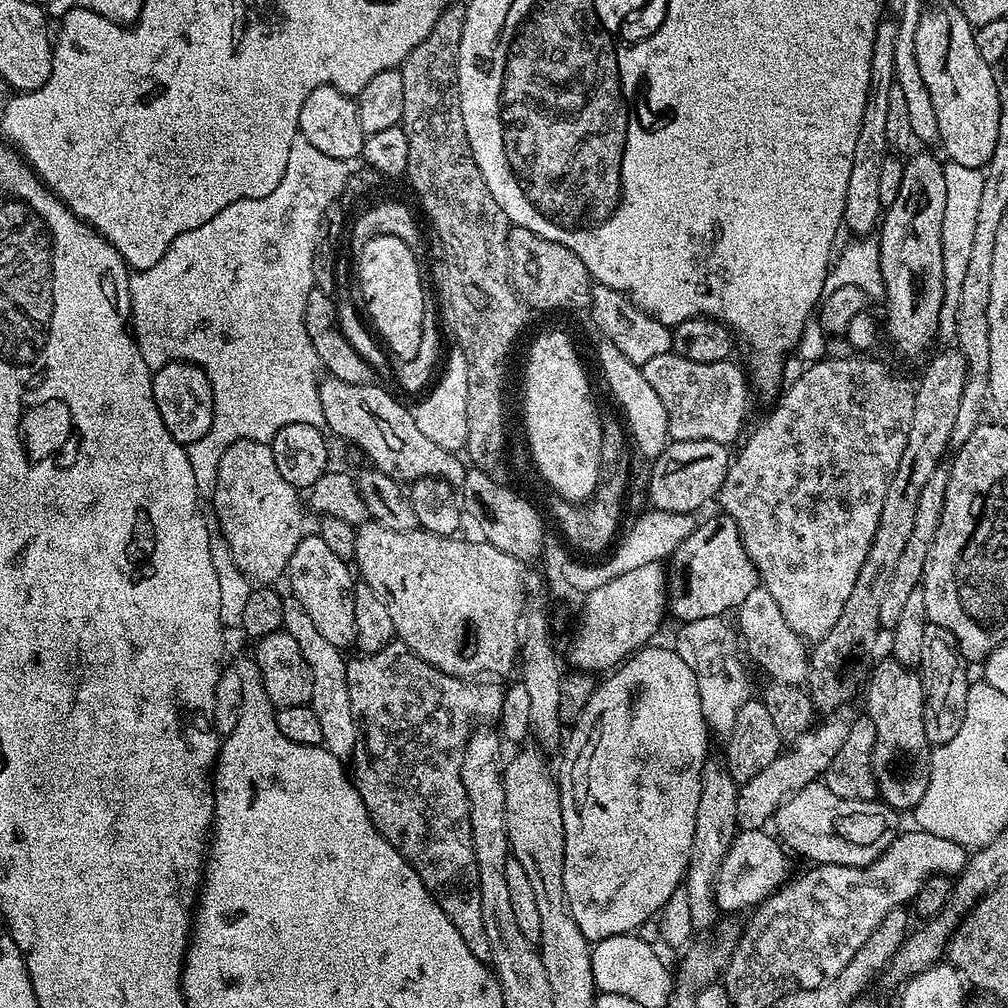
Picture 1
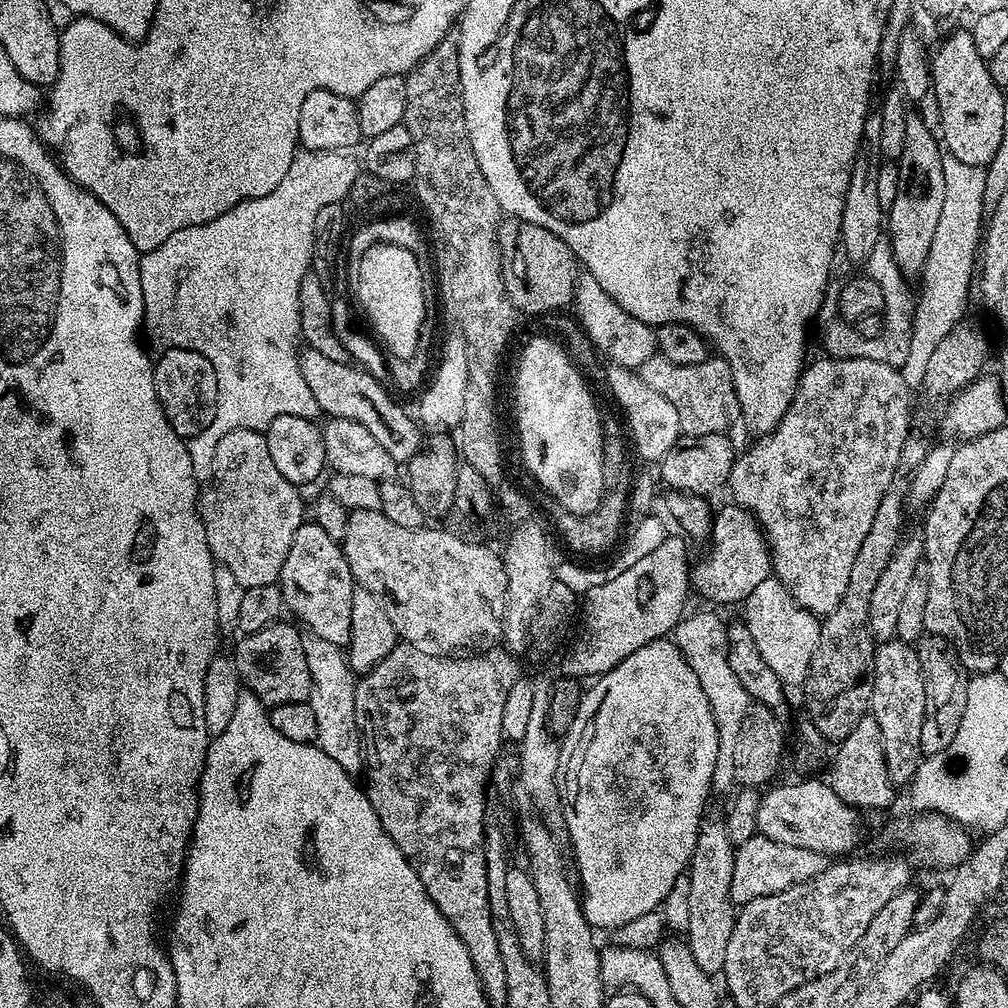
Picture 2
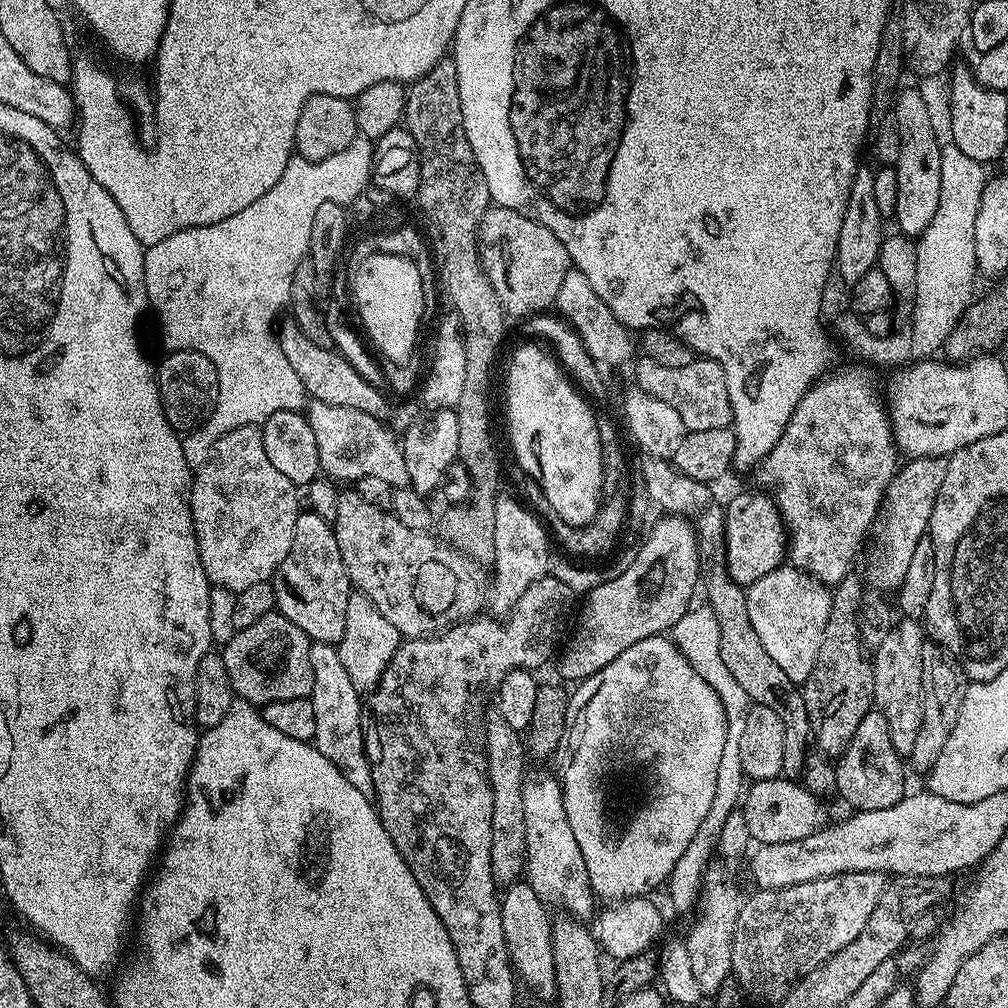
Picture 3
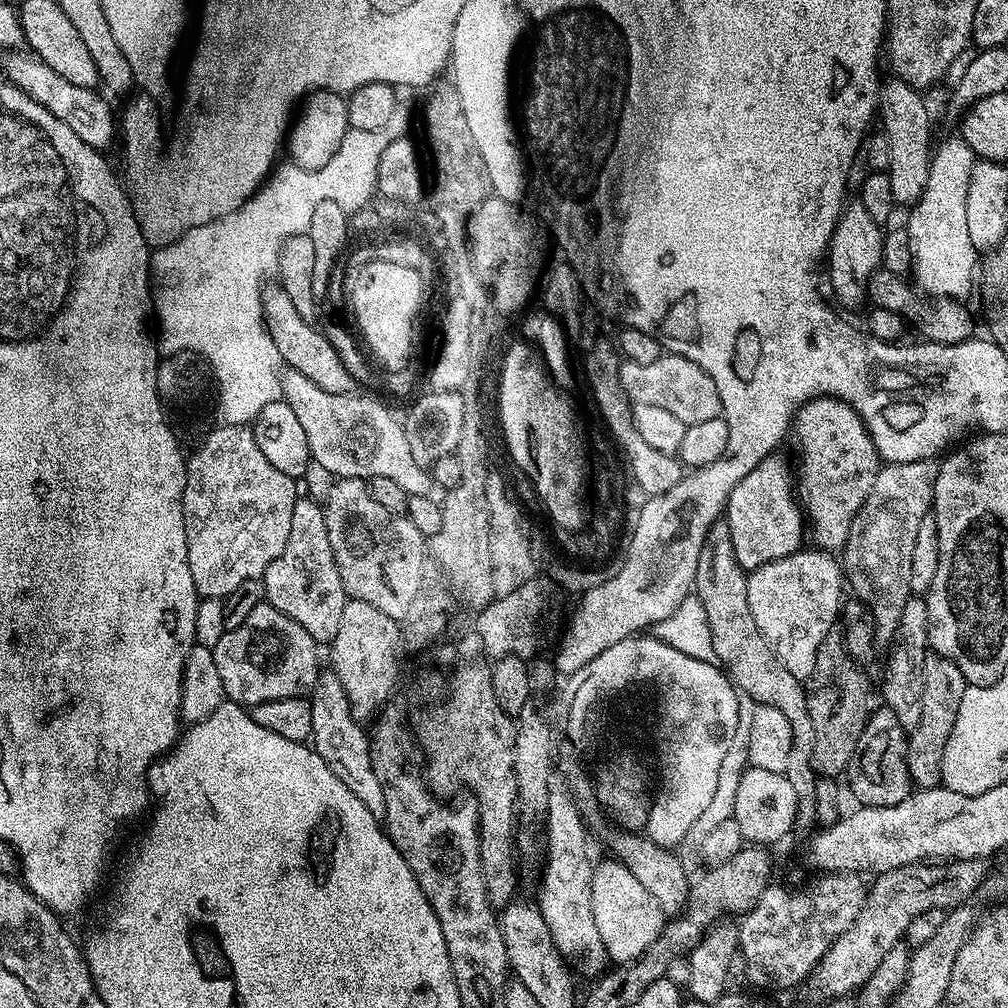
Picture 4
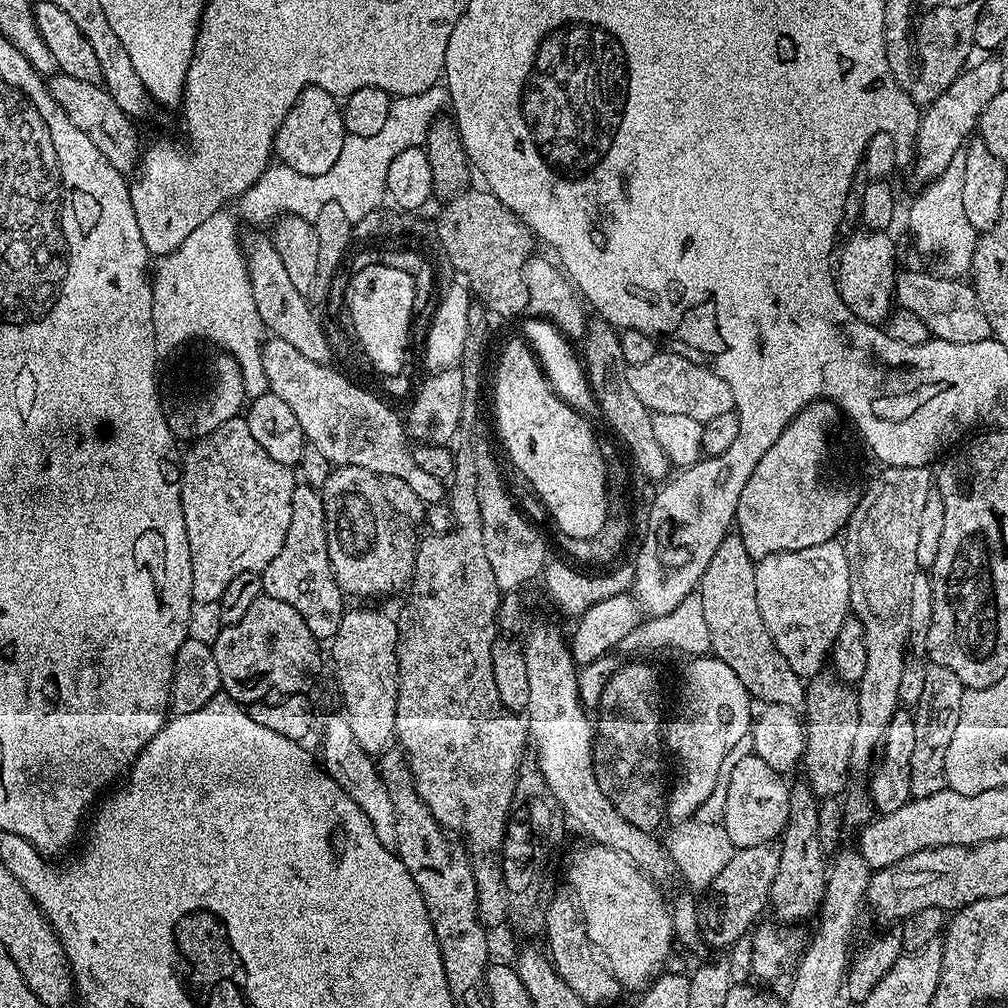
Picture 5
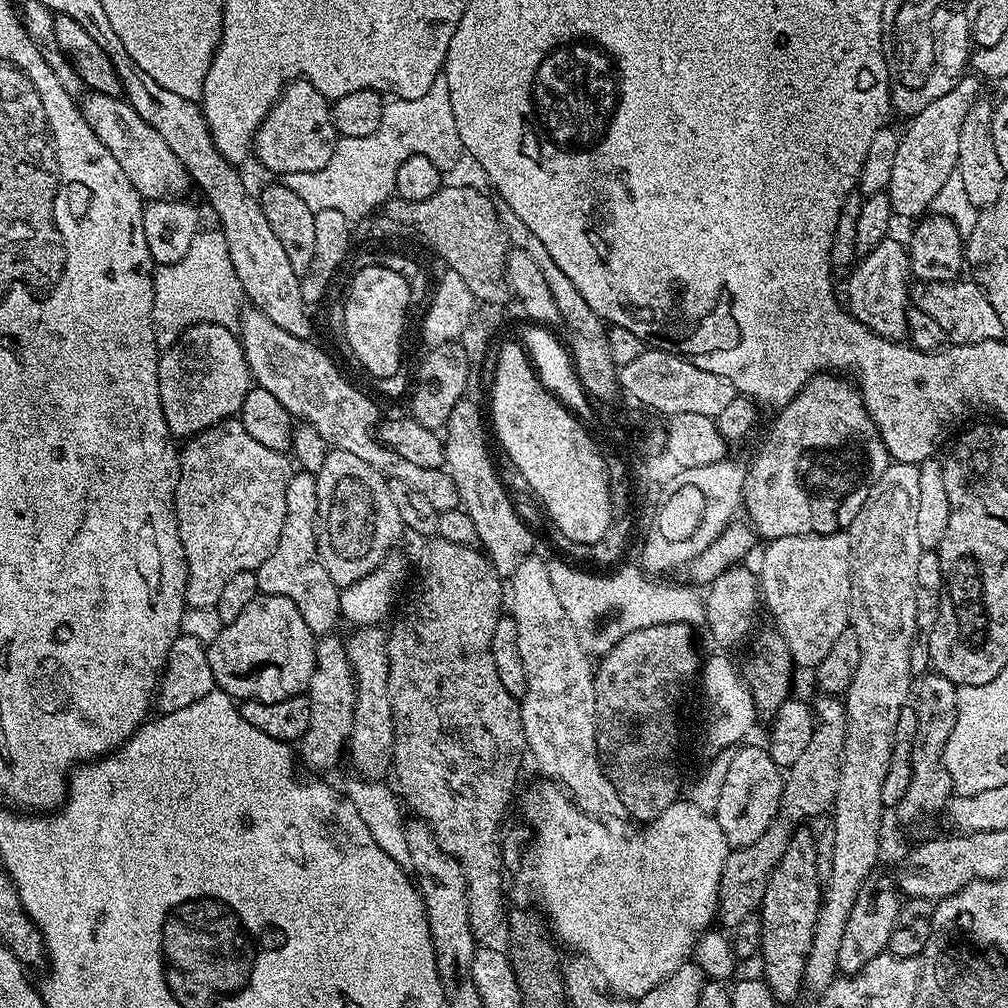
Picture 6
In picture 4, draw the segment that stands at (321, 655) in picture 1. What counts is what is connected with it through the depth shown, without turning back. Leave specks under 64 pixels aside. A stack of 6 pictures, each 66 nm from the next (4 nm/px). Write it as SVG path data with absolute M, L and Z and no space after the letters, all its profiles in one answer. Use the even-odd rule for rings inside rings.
M331 670L321 671L311 690L310 699L314 714L311 747L316 749L322 762L326 762L326 766L330 766L330 770L342 778L345 786L364 803L370 814L383 818L386 814L386 798L382 794L382 782L378 782L378 774L374 774L374 762L370 758L370 736L365 725L354 718L342 682Z

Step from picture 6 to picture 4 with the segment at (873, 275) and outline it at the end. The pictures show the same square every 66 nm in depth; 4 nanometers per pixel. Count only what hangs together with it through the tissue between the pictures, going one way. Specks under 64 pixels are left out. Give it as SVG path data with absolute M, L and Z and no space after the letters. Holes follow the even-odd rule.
M861 202L849 203L840 214L840 221L836 224L836 229L832 235L832 243L828 245L826 253L826 264L832 269L828 276L832 279L832 292L848 308L856 308L863 300L866 300L866 285L872 276L881 267L880 259L884 256L884 232L881 221L870 218L870 210Z

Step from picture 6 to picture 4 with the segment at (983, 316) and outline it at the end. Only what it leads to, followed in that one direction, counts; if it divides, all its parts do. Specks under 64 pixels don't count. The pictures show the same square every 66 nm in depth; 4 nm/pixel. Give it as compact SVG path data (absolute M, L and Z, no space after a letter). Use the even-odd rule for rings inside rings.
M876 271L866 285L867 295L875 307L894 310L894 314L903 316L909 325L916 324L917 330L924 335L921 337L933 344L961 344L964 340L973 339L972 316L968 313L967 303L959 299L929 298L911 283L908 285L902 277L884 271Z

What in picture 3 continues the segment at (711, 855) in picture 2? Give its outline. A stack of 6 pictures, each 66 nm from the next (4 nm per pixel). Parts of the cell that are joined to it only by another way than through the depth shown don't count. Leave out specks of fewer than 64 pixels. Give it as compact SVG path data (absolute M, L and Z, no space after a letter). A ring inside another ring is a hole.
M716 862L709 863L700 881L700 897L696 921L683 941L686 954L690 954L691 968L698 981L701 993L714 994L722 982L732 974L732 943L734 942L734 926L738 926L738 914L742 895L736 880Z

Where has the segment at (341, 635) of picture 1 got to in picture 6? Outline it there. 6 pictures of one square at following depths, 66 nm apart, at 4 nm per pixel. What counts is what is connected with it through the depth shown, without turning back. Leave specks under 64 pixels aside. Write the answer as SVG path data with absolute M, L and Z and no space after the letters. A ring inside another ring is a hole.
M293 471L286 486L286 518L282 518L282 534L278 534L278 546L256 567L256 577L260 592L266 596L290 598L298 606L298 614L306 621L306 626L318 638L333 631L336 623L341 623L340 589L326 574L322 558L318 554L316 541L316 511L318 510L318 486L311 472Z

